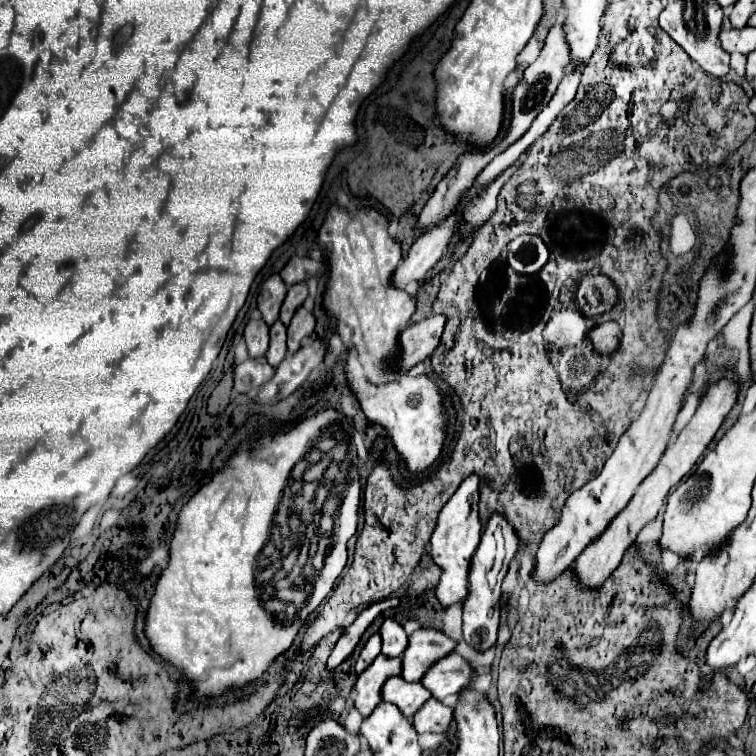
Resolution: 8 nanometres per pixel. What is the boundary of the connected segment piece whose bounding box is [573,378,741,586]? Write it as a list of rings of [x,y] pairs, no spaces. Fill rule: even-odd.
[[[727,378],[717,380],[701,398],[701,404],[697,406],[693,418],[689,420],[689,424],[679,432],[677,440],[673,446],[669,446],[665,450],[665,454],[661,456],[659,464],[655,466],[655,470],[651,472],[651,476],[647,476],[635,496],[631,498],[631,504],[627,504],[627,508],[623,508],[623,512],[619,512],[619,516],[615,516],[615,520],[611,520],[611,524],[607,526],[607,532],[603,532],[603,536],[599,536],[599,540],[595,540],[595,544],[589,544],[579,558],[573,564],[575,574],[581,578],[583,584],[587,586],[601,586],[603,580],[621,564],[623,554],[627,550],[627,546],[637,538],[637,534],[643,530],[643,526],[653,520],[661,508],[663,498],[669,494],[671,486],[675,486],[699,460],[699,456],[705,452],[705,448],[709,446],[709,442],[713,440],[715,432],[719,430],[721,422],[725,420],[725,416],[729,414],[729,410],[733,408],[737,394],[739,394],[739,384]]]

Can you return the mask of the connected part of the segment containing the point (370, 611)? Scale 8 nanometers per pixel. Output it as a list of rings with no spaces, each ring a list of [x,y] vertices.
[[[385,598],[381,602],[375,602],[371,606],[367,606],[363,612],[359,612],[359,616],[355,618],[355,622],[351,622],[349,626],[343,628],[341,632],[341,638],[337,640],[333,652],[329,654],[327,658],[327,670],[335,670],[345,658],[351,656],[351,652],[355,650],[361,634],[367,630],[367,626],[381,614],[385,612],[387,608],[393,608],[393,606],[399,606],[399,598]]]

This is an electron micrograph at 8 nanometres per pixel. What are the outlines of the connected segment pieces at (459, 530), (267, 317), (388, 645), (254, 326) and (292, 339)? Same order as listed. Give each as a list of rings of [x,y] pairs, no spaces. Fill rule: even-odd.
[[[473,474],[469,476],[459,490],[451,496],[451,500],[443,506],[439,514],[437,528],[429,542],[429,554],[433,562],[441,568],[441,578],[435,588],[435,596],[443,608],[449,608],[451,604],[463,602],[469,592],[469,568],[471,568],[471,556],[475,554],[479,540],[481,540],[481,524],[479,524],[479,478]]]
[[[275,274],[275,276],[271,276],[269,280],[263,282],[261,292],[257,296],[257,308],[261,310],[263,320],[269,326],[279,318],[279,308],[285,300],[285,294],[287,294],[287,286],[285,286],[285,282],[281,280],[279,274]]]
[[[387,618],[383,624],[381,624],[381,652],[387,654],[387,656],[401,656],[403,650],[407,648],[407,634],[403,630],[401,624],[397,624],[395,620]]]
[[[249,320],[243,332],[243,338],[251,358],[265,356],[269,346],[269,326],[263,320]]]
[[[299,308],[287,328],[287,350],[291,354],[295,354],[301,348],[301,340],[305,336],[309,336],[315,328],[315,318],[311,312],[307,312],[305,308]]]

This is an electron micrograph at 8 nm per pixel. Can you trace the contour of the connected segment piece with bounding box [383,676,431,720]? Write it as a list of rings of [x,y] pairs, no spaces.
[[[401,676],[389,678],[383,686],[383,700],[395,704],[409,720],[427,702],[427,698],[431,698],[431,692],[421,682],[405,682]]]

